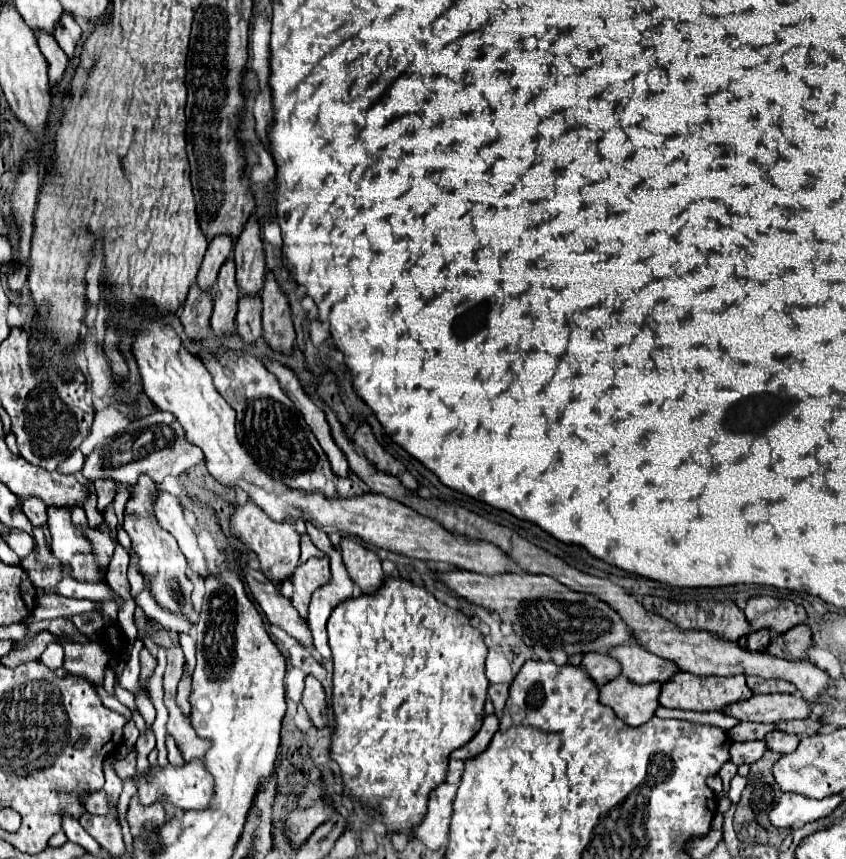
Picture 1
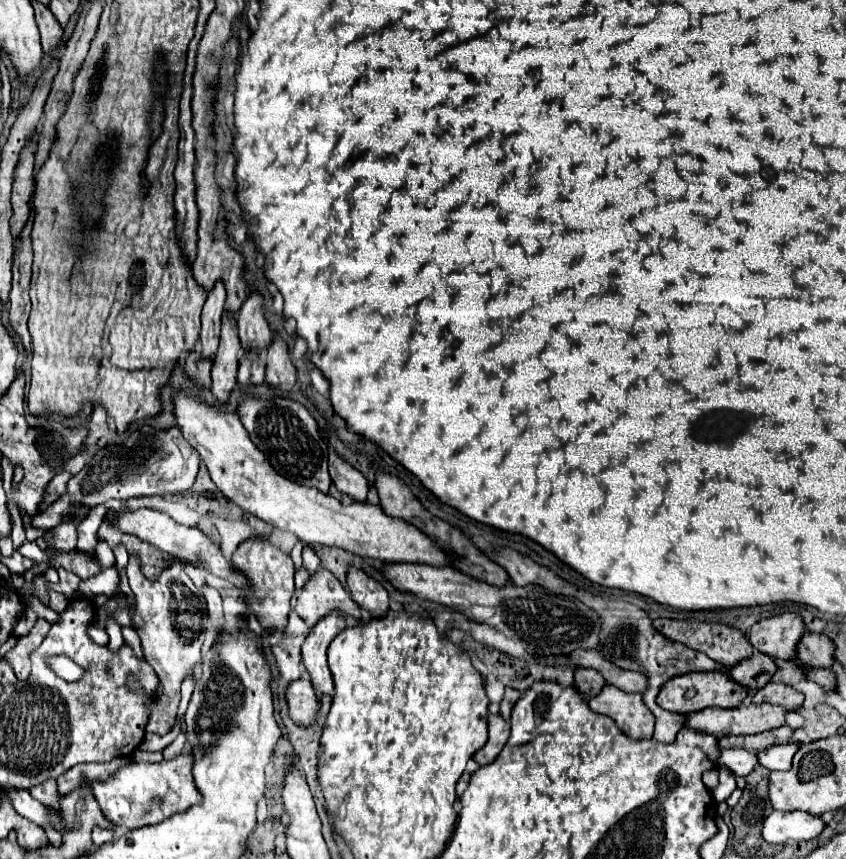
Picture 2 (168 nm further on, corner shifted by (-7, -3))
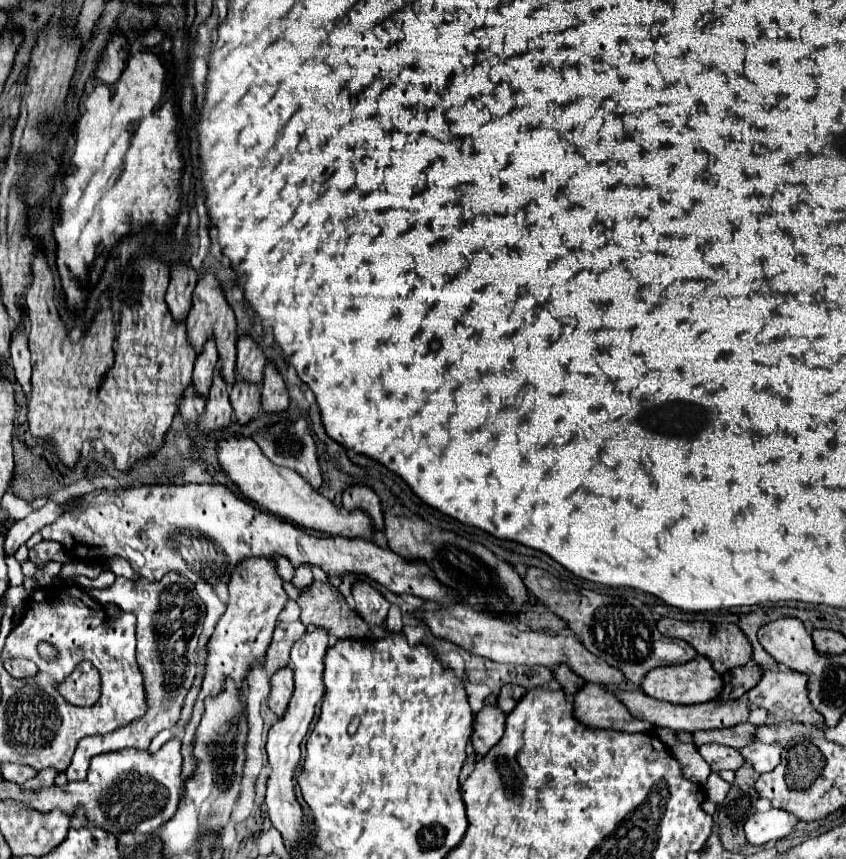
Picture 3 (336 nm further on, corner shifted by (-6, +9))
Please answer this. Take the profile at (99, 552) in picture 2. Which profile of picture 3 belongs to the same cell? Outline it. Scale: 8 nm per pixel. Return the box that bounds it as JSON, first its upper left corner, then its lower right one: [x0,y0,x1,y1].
[109,557,139,581]

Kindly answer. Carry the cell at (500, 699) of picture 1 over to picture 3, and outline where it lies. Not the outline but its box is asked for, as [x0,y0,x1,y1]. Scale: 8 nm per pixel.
[497,685,527,715]

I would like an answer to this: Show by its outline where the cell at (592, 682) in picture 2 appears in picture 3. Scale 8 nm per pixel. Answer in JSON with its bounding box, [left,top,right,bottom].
[553,665,585,697]

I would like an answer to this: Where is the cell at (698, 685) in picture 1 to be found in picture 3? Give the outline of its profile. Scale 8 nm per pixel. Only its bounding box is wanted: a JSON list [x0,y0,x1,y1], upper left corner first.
[641,655,723,705]

